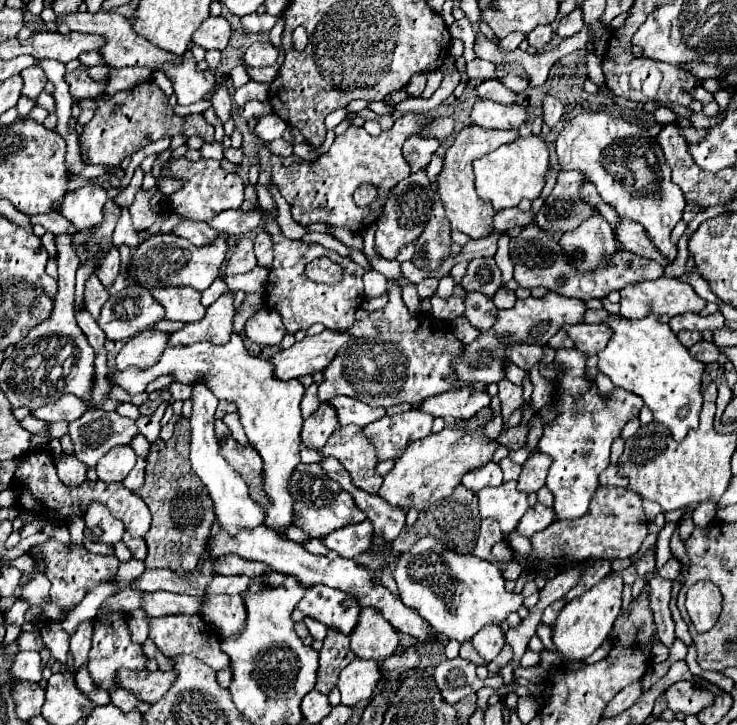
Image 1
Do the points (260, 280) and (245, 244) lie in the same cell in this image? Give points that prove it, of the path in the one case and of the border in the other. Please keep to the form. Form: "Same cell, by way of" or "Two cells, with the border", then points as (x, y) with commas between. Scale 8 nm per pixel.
Two cells, with the border (225, 280), (228, 277), (234, 275), (249, 273), (250, 271), (252, 271), (252, 269), (255, 269), (259, 264)

